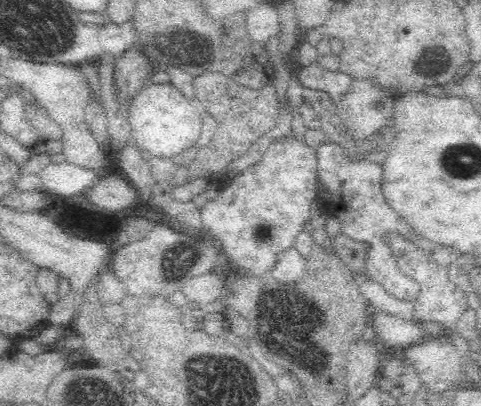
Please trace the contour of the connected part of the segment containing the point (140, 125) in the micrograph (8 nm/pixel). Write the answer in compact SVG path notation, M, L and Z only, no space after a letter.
M147 82L139 94L135 93L127 104L128 124L131 130L129 138L133 138L141 150L149 150L151 154L177 154L197 142L203 123L201 116L207 114L204 108L201 102L198 102L197 106L191 106L191 102L185 96L181 96L173 86Z

